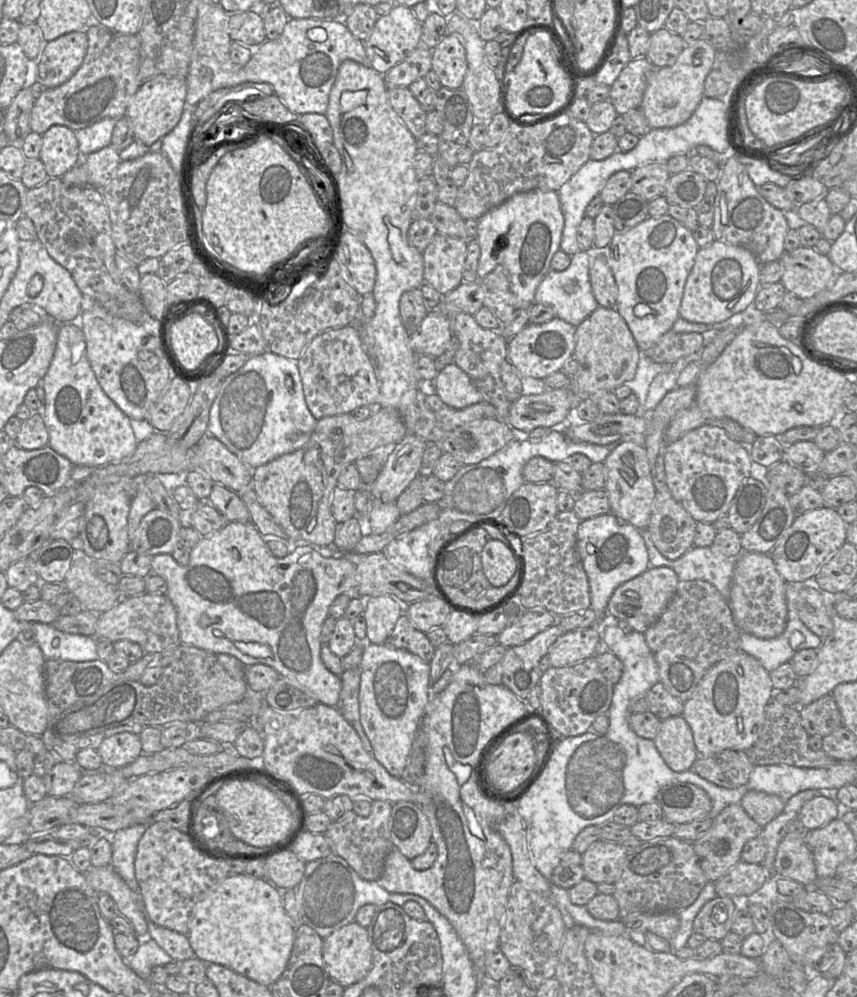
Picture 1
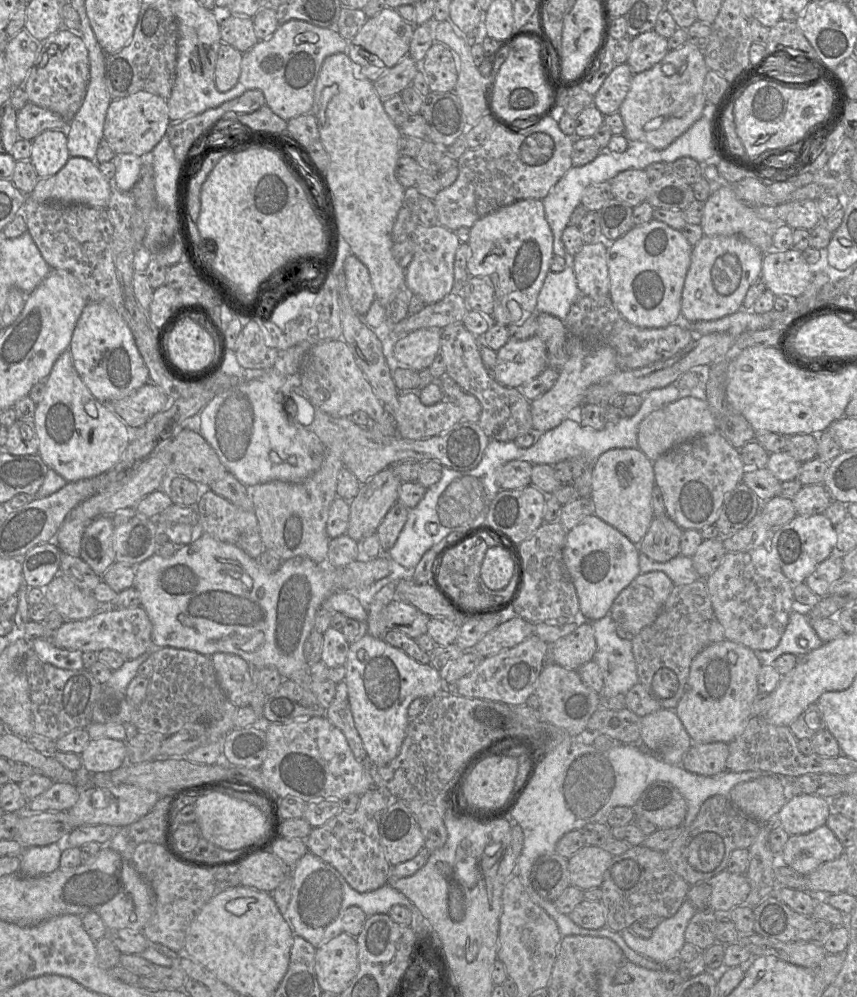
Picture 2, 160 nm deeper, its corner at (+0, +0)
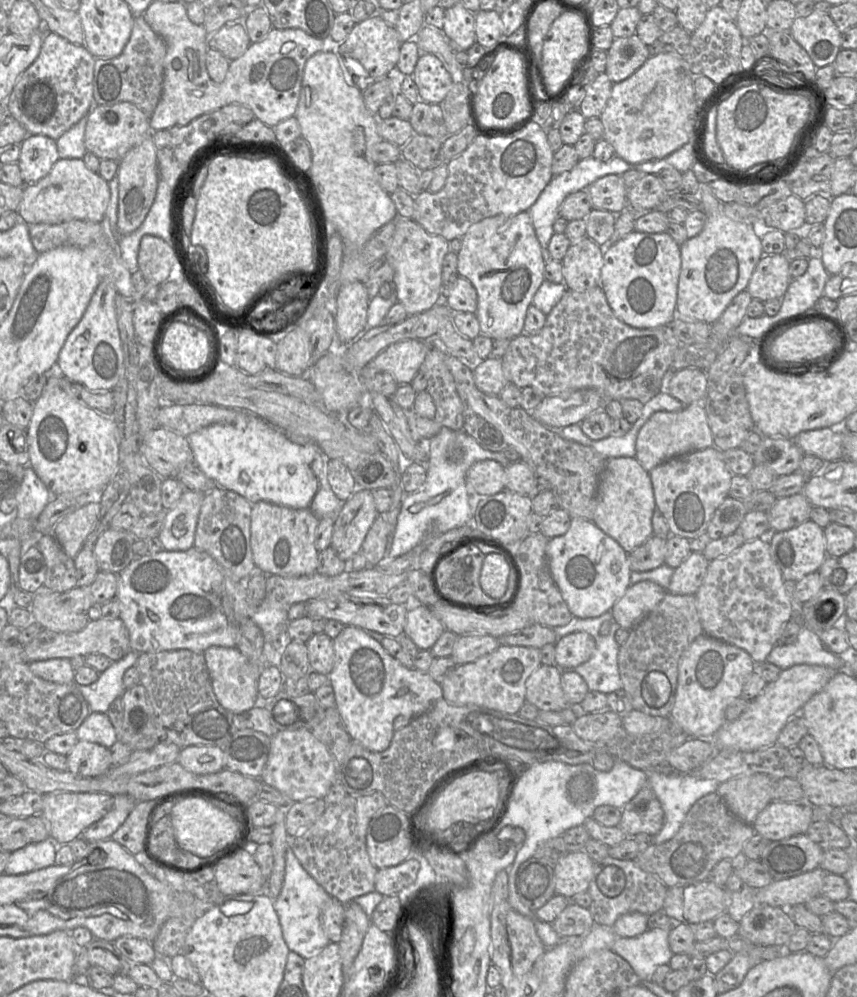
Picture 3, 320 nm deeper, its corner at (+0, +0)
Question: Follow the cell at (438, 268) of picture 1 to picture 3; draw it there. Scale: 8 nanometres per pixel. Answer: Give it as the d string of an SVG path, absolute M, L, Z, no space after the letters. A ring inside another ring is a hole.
M397 214L393 221L395 230L384 257L394 270L392 283L396 289L397 301L404 306L408 316L422 313L442 301L442 263L449 252L449 241L441 236L428 233L413 219L398 217Z

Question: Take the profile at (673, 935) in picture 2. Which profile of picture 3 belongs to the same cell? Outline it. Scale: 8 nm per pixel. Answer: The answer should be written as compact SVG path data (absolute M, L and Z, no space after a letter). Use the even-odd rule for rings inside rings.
M655 928L635 937L617 937L611 949L630 964L641 981L652 981L652 976L657 967L669 964L673 956L668 943L670 930Z

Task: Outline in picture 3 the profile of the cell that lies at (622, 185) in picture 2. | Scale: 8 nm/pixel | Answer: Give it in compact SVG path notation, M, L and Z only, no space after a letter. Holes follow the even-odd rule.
M606 175L585 190L590 196L592 209L618 214L628 207L627 188L620 175Z

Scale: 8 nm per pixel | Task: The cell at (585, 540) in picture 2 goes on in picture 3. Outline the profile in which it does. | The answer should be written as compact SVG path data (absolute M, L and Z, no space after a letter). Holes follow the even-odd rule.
M572 518L565 534L548 541L546 554L552 577L574 617L595 618L610 611L631 584L628 553L593 521Z

